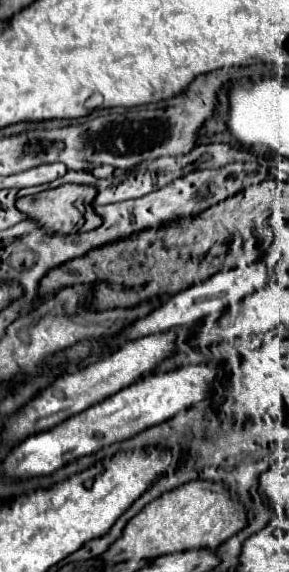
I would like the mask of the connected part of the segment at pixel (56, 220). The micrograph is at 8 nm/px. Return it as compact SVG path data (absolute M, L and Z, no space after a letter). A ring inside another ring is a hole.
M64 184L64 186L52 188L48 192L18 198L16 206L18 206L18 210L22 210L26 214L32 214L32 218L36 218L50 232L78 234L78 232L94 230L102 224L100 216L94 216L92 212L78 208L78 204L92 204L94 198L96 198L96 186L92 186L92 184Z

